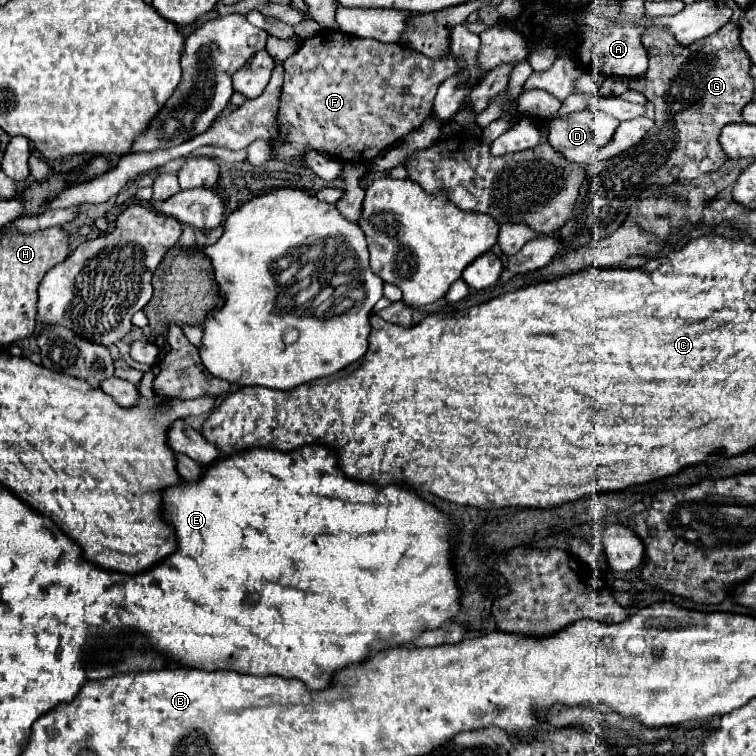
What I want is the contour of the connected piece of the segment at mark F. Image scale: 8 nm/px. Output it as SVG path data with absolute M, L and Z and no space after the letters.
M320 30L320 34L306 38L296 54L284 60L284 86L278 108L280 136L272 146L272 160L280 160L292 166L300 166L298 154L304 150L316 150L334 156L336 160L372 160L384 148L420 128L432 112L432 102L438 86L454 76L458 66L452 56L442 60L430 60L424 54L400 46L348 36L342 32Z

